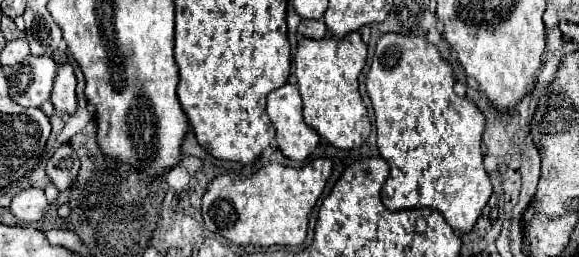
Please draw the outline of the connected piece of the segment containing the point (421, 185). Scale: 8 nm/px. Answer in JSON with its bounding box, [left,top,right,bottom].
[367,34,491,232]

